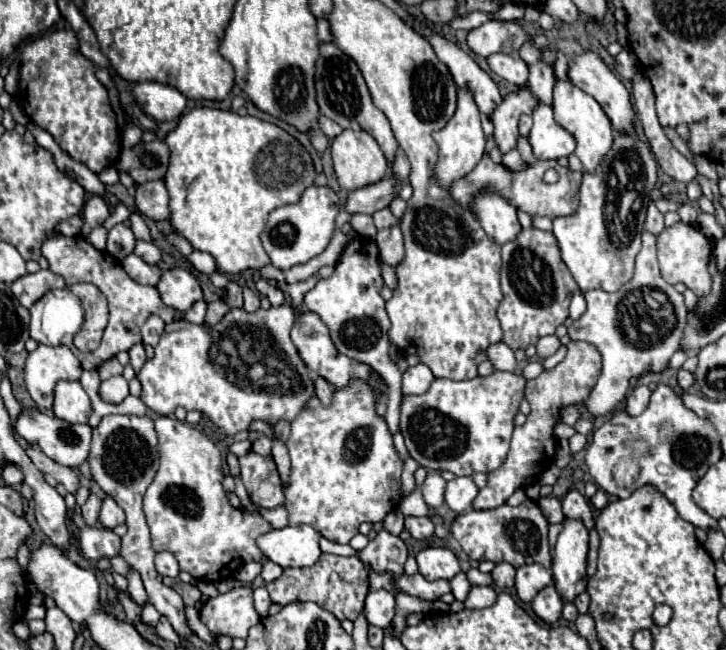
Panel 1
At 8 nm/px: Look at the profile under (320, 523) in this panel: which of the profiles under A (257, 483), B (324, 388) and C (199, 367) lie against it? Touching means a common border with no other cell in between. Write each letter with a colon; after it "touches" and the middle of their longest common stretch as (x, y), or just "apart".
A: touches (283, 493)
B: touches (322, 401)
C: touches (303, 408)

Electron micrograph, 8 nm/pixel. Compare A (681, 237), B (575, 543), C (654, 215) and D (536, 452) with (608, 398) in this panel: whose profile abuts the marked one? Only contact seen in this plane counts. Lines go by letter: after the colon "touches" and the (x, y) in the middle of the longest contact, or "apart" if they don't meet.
A: touches (659, 266)
B: apart
C: touches (650, 232)
D: touches (600, 368)

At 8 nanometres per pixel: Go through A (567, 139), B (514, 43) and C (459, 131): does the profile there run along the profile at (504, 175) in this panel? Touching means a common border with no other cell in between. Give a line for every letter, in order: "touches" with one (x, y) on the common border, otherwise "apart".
A: touches (547, 159)
B: apart
C: touches (466, 174)

